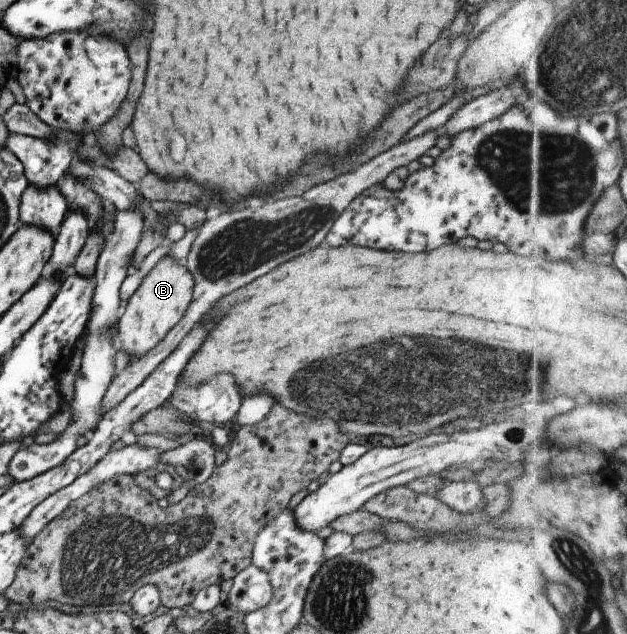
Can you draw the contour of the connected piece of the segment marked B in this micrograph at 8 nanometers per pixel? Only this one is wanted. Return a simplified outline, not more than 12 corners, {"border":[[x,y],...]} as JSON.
{"border":[[162,257],[119,316],[118,348],[146,355],[183,318],[194,278]]}

